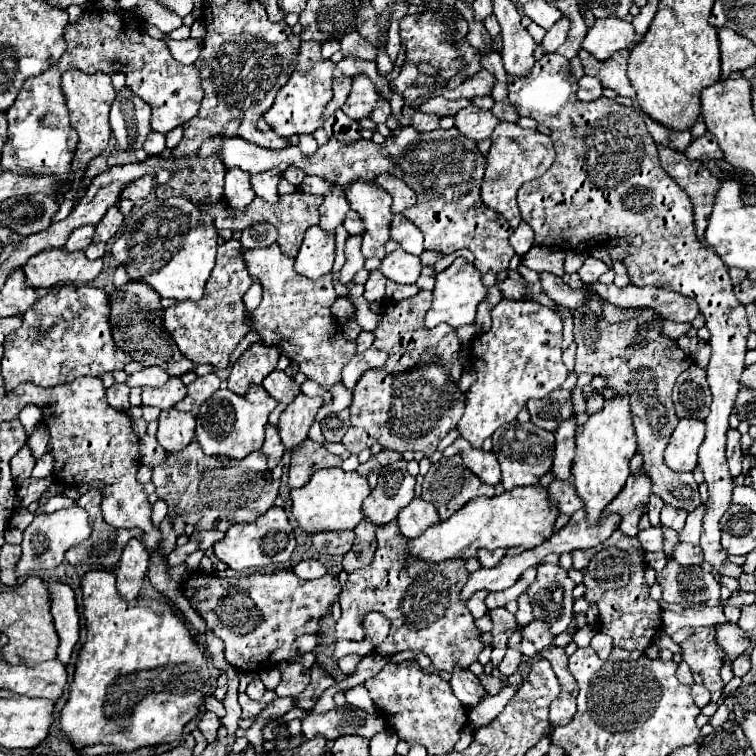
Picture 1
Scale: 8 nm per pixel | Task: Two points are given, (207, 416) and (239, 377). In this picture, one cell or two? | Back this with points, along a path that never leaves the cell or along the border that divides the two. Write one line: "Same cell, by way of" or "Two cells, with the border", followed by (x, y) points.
Two cells, with the border (225, 386), (228, 389), (230, 389), (230, 391), (233, 391), (238, 395), (247, 395), (251, 386), (254, 386), (255, 384), (262, 384)

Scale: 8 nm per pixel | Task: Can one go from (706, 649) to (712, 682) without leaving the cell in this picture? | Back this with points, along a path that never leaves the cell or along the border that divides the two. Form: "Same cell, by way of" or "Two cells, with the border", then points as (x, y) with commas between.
Same cell, by way of (707, 666)

